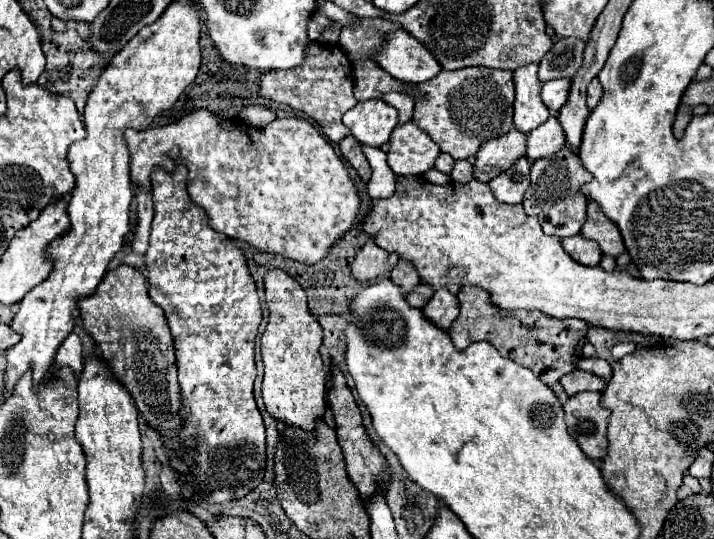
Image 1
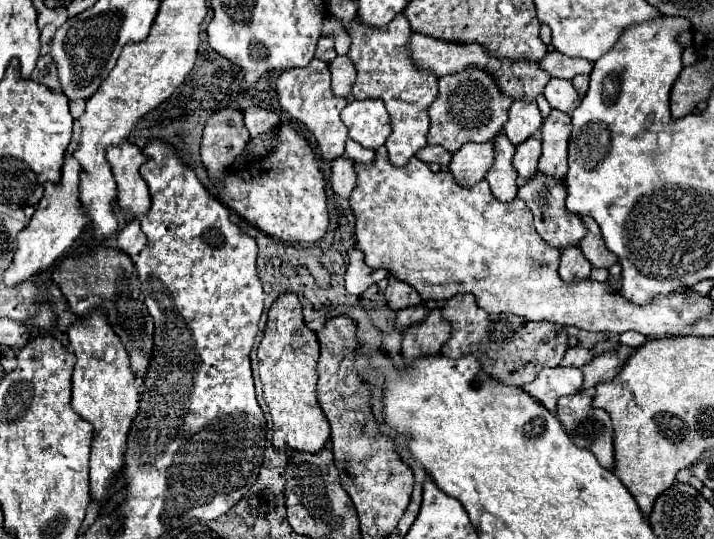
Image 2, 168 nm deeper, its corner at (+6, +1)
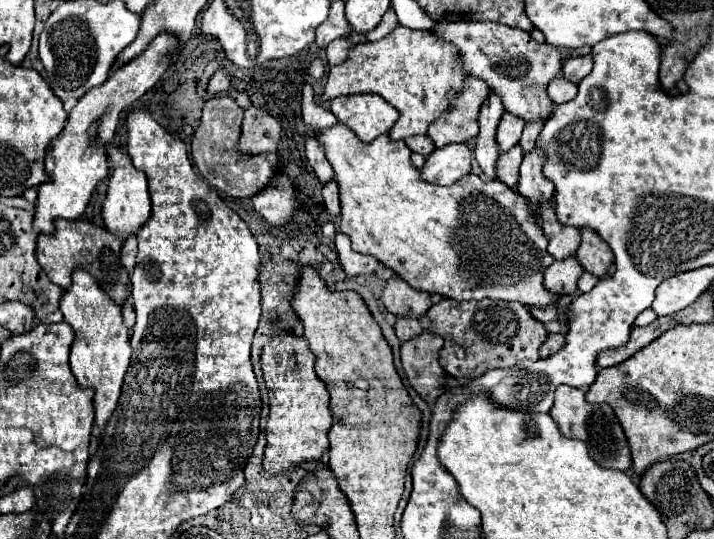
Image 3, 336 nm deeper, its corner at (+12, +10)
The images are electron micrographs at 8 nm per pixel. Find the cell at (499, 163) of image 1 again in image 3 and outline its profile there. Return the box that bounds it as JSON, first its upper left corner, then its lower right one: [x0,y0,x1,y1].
[420,144,472,186]

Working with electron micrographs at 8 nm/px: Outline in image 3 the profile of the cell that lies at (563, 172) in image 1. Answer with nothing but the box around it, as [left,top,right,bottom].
[540,204,580,260]

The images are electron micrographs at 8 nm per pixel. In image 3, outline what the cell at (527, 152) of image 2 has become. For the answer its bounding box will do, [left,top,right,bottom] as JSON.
[496,146,522,188]

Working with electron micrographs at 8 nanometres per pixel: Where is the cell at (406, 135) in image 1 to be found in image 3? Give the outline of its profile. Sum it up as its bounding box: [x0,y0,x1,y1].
[324,26,468,140]

